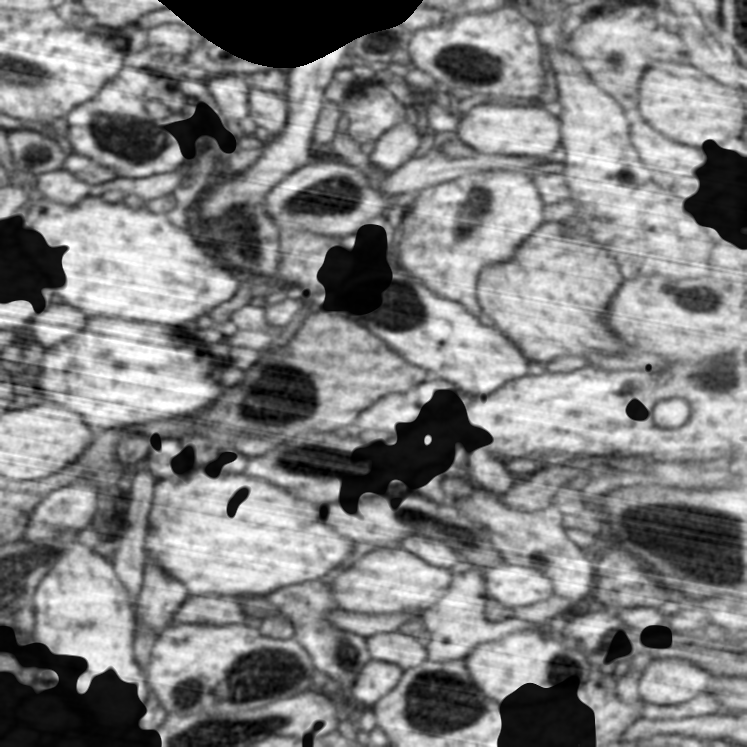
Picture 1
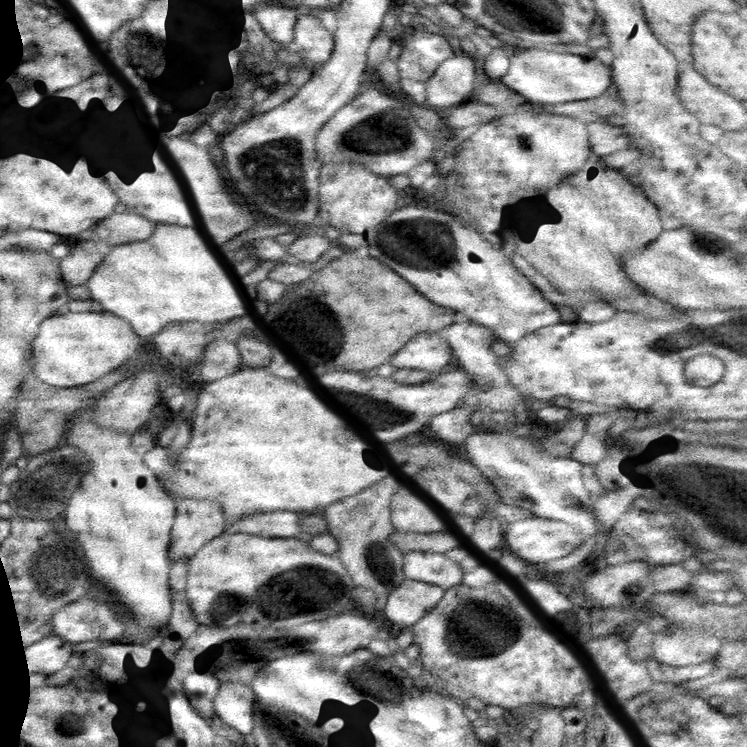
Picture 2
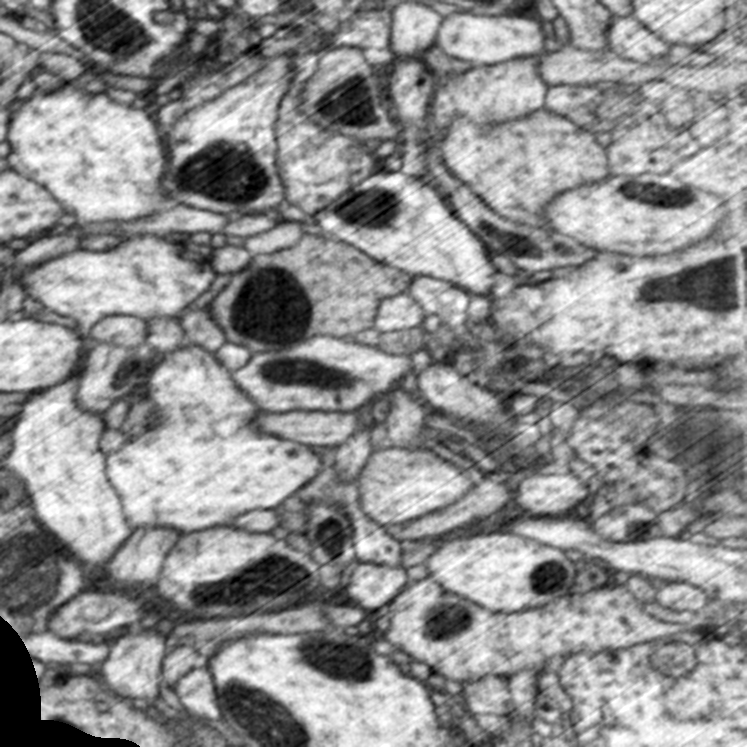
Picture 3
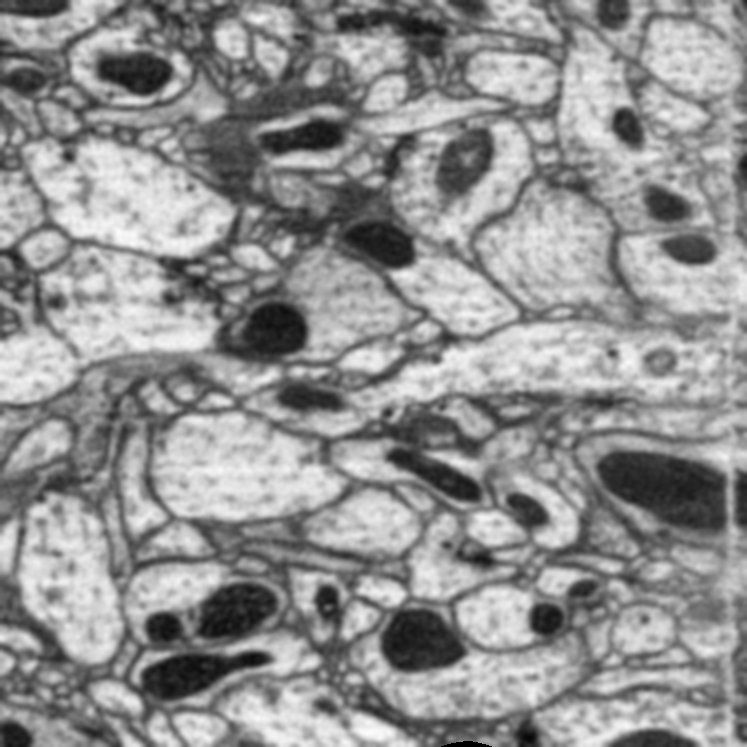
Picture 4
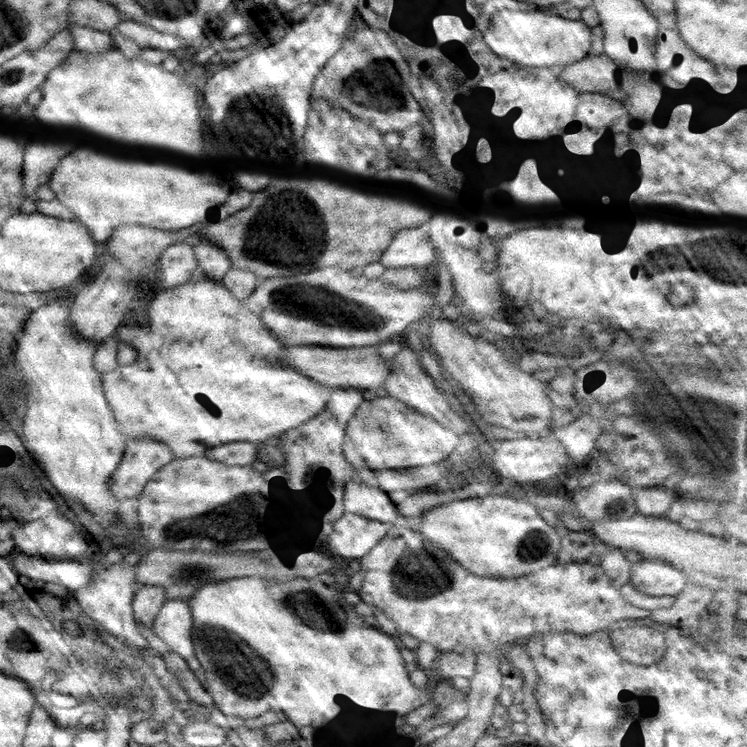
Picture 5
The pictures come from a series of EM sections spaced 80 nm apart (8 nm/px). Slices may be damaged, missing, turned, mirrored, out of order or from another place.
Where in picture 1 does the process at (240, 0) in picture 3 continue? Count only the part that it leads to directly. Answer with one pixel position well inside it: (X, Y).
(266, 110)

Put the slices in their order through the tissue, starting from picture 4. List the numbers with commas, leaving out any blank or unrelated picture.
4, 1, 2, 5, 3

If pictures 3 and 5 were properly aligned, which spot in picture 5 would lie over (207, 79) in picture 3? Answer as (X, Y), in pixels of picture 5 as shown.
(244, 40)

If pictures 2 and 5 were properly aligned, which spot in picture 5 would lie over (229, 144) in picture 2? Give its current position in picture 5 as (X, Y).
(222, 83)

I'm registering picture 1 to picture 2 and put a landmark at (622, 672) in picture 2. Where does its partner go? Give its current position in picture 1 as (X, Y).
(619, 709)

